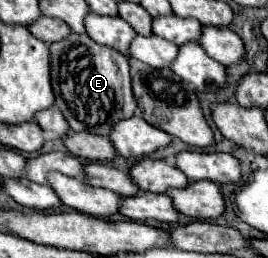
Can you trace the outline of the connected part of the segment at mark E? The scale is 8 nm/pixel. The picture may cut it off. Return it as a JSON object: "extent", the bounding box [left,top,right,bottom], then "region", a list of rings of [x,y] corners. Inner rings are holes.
{"extent":[49,33,137,137],"region":[[[87,33],[67,37],[63,41],[55,41],[49,45],[51,49],[51,85],[55,89],[55,105],[61,109],[65,119],[69,121],[75,133],[93,133],[109,137],[113,125],[123,121],[125,117],[133,117],[137,109],[137,101],[131,89],[131,75],[129,75],[129,61],[111,47],[97,45]]]}

